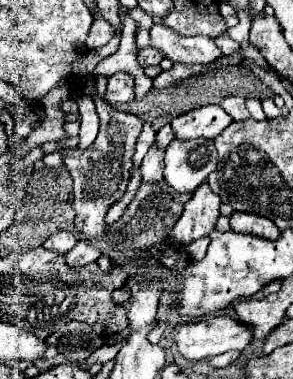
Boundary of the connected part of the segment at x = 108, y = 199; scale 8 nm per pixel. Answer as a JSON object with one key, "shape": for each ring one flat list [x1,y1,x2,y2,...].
{"shape":[[92,77,86,81,84,93,90,95,96,103,96,111,100,117,100,133,96,141,84,149,62,149,58,143,44,143,42,153,50,151,62,151,64,153,64,165,68,167,72,179,74,179,74,209,76,209,76,229,82,231,88,237,102,237,106,233,106,211,112,203,116,203,130,181,130,167,132,167,132,155,134,155,134,145,136,139,142,131,142,119,132,113,122,113,106,103,102,103,98,97,94,97,94,81]]}

